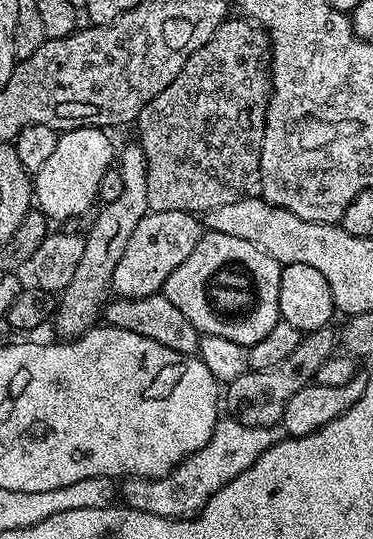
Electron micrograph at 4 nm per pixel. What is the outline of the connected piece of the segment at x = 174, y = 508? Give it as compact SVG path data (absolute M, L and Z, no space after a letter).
M221 418L217 420L214 430L210 434L210 442L206 442L206 446L202 446L194 454L190 454L173 472L165 476L155 478L127 477L119 485L119 499L122 501L123 507L142 510L146 514L154 514L158 518L191 520L200 515L206 502L210 502L210 498L214 494L218 494L218 490L222 490L222 486L226 486L226 482L238 478L238 474L242 474L250 466L254 466L254 462L258 462L258 458L262 458L262 454L266 454L266 450L270 450L270 446L274 446L284 439L286 439L286 433L283 423L271 424L270 426L242 426L242 422L237 420Z

